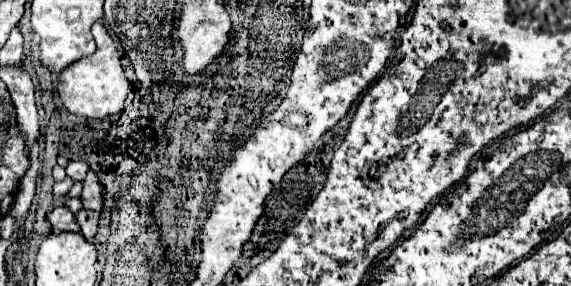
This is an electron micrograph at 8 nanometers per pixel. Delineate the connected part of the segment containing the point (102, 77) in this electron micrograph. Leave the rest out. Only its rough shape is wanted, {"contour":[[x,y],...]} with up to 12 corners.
{"contour":[[107,28],[97,52],[59,74],[71,114],[105,118],[123,110],[129,82]]}

